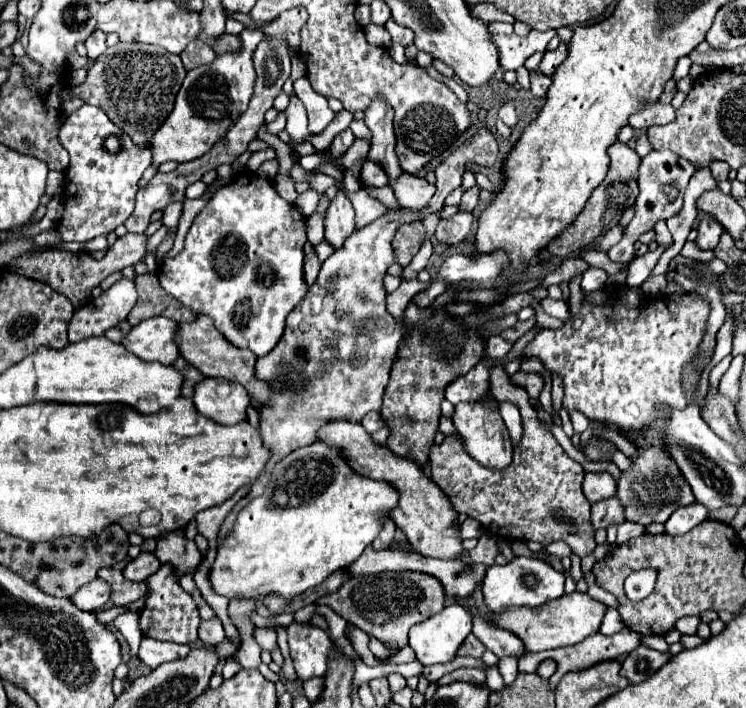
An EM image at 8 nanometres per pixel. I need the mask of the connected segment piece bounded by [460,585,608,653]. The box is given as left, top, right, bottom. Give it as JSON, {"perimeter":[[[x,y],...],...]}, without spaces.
{"perimeter":[[[480,585],[474,589],[474,593],[460,601],[460,605],[464,607],[478,607],[480,611],[484,611],[490,619],[494,619],[494,623],[498,623],[500,627],[512,631],[514,635],[518,635],[524,643],[524,647],[528,651],[546,651],[546,649],[556,649],[556,647],[566,647],[566,645],[576,645],[580,641],[584,641],[588,635],[596,633],[602,625],[602,619],[606,615],[606,605],[602,601],[592,599],[588,593],[570,593],[570,595],[562,595],[560,599],[546,603],[544,607],[516,607],[512,611],[504,611],[502,615],[492,613],[486,609],[486,605],[482,603],[482,593],[480,593]]]}

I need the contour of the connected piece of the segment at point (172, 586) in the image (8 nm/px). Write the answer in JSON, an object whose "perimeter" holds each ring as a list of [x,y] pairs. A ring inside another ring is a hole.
{"perimeter":[[[162,565],[160,571],[150,575],[146,579],[148,585],[148,597],[146,603],[140,611],[140,629],[144,637],[152,637],[158,641],[172,641],[178,644],[194,643],[198,639],[198,625],[200,625],[200,615],[198,607],[192,601],[192,597],[178,585],[178,577],[174,575],[170,565]]]}

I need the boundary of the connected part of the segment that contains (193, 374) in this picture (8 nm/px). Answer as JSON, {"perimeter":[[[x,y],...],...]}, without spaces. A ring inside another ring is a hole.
{"perimeter":[[[178,357],[178,359],[176,359],[174,367],[184,375],[182,395],[184,395],[184,397],[192,397],[192,395],[194,395],[194,385],[196,385],[198,381],[202,381],[202,379],[204,379],[204,375],[202,375],[196,367],[192,367],[190,363],[186,363],[182,357]]]}

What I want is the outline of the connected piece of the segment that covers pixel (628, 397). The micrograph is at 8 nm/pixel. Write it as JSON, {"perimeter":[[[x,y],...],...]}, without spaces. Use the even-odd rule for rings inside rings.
{"perimeter":[[[614,291],[614,303],[608,301],[608,303],[604,303],[604,305],[592,305],[592,303],[588,303],[586,297],[584,297],[582,309],[580,309],[580,315],[578,315],[578,317],[570,317],[570,321],[566,321],[564,327],[558,329],[558,331],[554,331],[554,329],[540,331],[540,333],[528,343],[528,347],[524,349],[522,357],[524,357],[524,355],[526,355],[526,357],[536,355],[536,357],[540,357],[540,361],[552,371],[552,375],[554,375],[554,373],[562,375],[562,379],[564,379],[564,407],[566,407],[568,411],[578,409],[578,411],[582,411],[590,421],[610,421],[610,423],[616,423],[616,425],[620,425],[620,427],[632,427],[632,429],[638,431],[642,425],[646,425],[648,421],[654,419],[654,409],[656,409],[656,407],[668,405],[668,407],[684,409],[684,407],[688,405],[688,401],[686,401],[686,397],[684,397],[684,393],[682,393],[682,385],[680,385],[680,371],[682,371],[682,367],[698,353],[698,345],[700,345],[702,335],[704,335],[704,331],[706,331],[706,317],[708,317],[708,303],[706,303],[704,299],[696,299],[696,297],[692,297],[692,295],[684,295],[680,303],[672,303],[672,301],[668,301],[666,297],[662,297],[662,299],[658,297],[658,299],[650,301],[650,303],[646,303],[646,305],[642,303],[642,305],[636,307],[636,309],[624,307],[624,305],[618,301],[618,291]]]}

